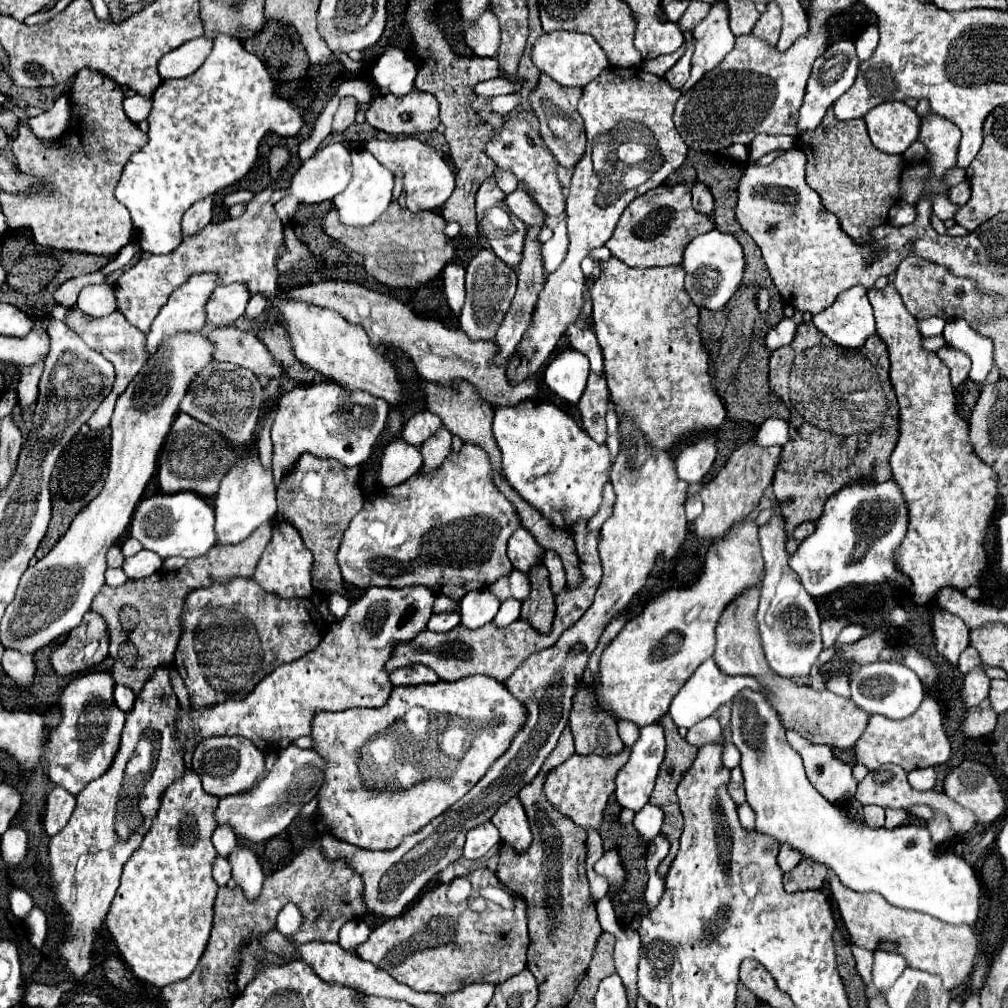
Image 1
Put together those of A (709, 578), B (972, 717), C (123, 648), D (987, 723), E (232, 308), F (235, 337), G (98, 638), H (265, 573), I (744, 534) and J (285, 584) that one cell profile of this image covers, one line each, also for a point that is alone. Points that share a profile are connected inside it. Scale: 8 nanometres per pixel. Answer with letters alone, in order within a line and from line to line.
A I
B D
C
E
F
G
H J

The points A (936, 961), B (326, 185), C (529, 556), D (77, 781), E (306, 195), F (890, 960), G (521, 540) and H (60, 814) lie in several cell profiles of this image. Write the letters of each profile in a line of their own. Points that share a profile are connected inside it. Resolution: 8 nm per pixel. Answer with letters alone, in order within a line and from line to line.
A
B E
C G
D
F
H

